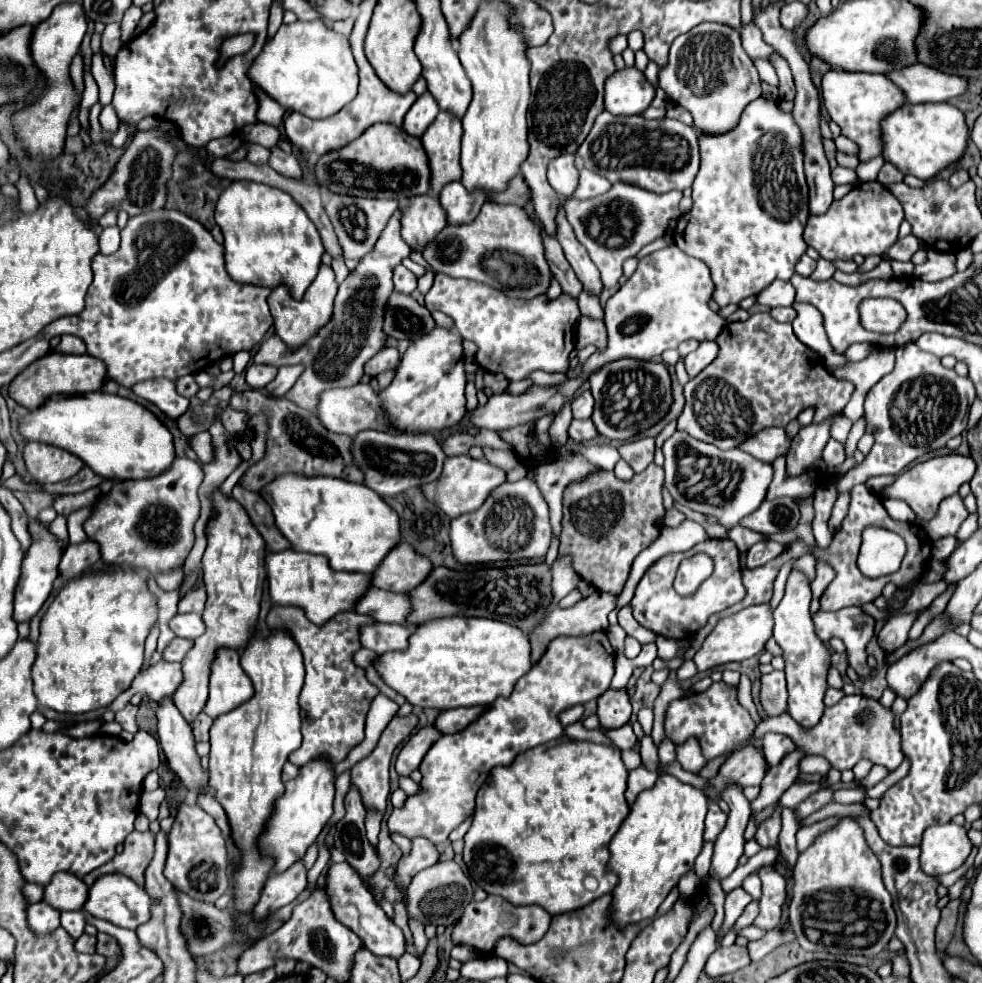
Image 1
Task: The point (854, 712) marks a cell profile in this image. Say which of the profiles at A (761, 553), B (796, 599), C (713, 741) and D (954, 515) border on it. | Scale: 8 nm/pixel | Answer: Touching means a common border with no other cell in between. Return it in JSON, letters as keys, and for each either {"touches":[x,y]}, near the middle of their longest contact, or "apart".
{"A":"apart","B":{"touches":[803,725]},"C":{"touches":[754,733]},"D":"apart"}

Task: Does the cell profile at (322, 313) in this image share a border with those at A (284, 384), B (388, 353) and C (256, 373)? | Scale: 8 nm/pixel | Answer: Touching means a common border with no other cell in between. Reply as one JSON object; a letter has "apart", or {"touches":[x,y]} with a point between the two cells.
{"A":"apart","B":"apart","C":"apart"}

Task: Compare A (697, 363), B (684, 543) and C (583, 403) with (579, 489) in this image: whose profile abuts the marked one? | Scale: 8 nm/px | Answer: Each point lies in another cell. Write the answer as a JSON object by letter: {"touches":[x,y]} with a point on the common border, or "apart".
{"A":"apart","B":{"touches":[636,556]},"C":"apart"}

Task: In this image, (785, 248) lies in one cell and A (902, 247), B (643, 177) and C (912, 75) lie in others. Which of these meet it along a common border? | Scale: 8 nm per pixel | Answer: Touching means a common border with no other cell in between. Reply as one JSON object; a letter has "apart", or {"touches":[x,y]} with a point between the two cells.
{"A":"apart","B":{"touches":[699,158]},"C":"apart"}

